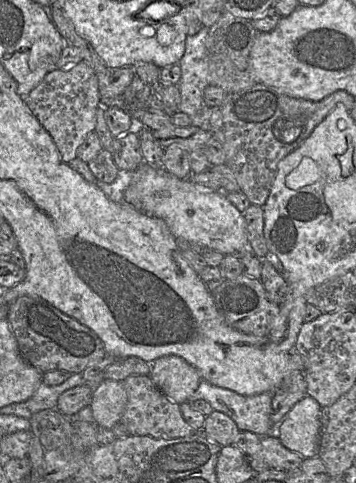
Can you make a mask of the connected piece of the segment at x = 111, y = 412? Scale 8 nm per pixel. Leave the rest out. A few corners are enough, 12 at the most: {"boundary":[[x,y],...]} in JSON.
{"boundary":[[104,380],[90,407],[99,428],[119,423],[127,404],[122,381]]}

